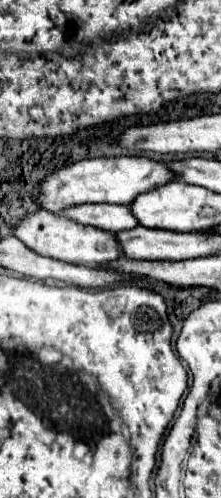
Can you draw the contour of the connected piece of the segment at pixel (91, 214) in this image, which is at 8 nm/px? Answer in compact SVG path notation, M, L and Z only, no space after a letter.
M82 204L74 208L66 208L62 210L62 214L74 222L92 224L96 228L104 228L110 232L122 232L140 226L138 220L130 216L130 208L118 204Z

